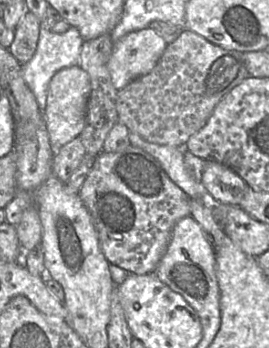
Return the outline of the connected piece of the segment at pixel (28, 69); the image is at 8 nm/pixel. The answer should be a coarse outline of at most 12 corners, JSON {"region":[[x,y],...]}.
{"region":[[42,24],[22,77],[41,112],[52,77],[80,66],[76,27],[56,34]]}

